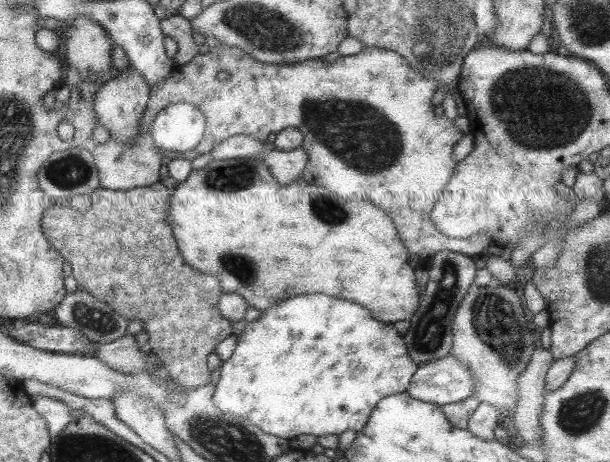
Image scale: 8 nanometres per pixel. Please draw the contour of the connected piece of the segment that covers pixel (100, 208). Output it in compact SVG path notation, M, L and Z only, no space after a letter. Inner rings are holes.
M161 181L151 186L140 186L128 190L122 186L102 186L91 193L90 206L82 211L70 208L68 204L61 206L58 202L54 206L51 205L44 212L44 216L42 216L41 227L50 245L63 257L64 262L70 263L72 276L76 279L79 289L87 291L98 301L107 303L119 316L125 317L128 321L134 321L134 319L142 321L144 323L143 328L148 334L148 348L155 354L158 361L162 363L171 381L176 382L182 389L195 390L197 387L210 382L211 372L207 365L208 356L215 351L215 347L220 341L224 341L226 337L230 337L233 334L232 325L229 319L222 317L217 306L220 296L223 294L218 279L190 267L190 264L186 263L185 259L180 255L176 240L172 236L172 228L168 224L167 209L170 194L171 190L166 188Z

